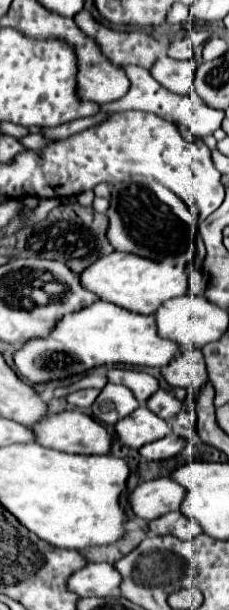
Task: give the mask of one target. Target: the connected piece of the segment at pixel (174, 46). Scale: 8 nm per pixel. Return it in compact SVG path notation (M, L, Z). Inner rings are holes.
M189 38L177 40L177 42L171 42L171 46L167 48L167 54L171 58L177 58L177 60L191 60L193 58L193 46L191 46Z

